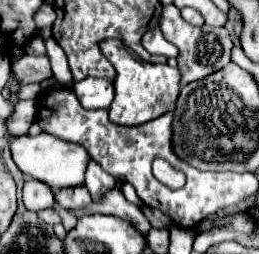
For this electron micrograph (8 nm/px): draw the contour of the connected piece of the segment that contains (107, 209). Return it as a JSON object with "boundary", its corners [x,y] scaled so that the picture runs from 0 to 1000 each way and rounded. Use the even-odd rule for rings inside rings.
{"boundary":[[[432,744],[402,768],[402,791],[386,799],[347,799],[332,823],[309,823],[309,831],[278,831],[293,854],[317,854],[317,846],[340,846],[340,839],[394,839],[394,846],[440,846],[440,854],[463,854],[479,870],[494,870],[502,886],[517,886],[517,902],[533,902],[556,933],[564,917],[579,909],[579,870],[556,854],[556,839],[502,807],[471,752],[463,744]]]}

